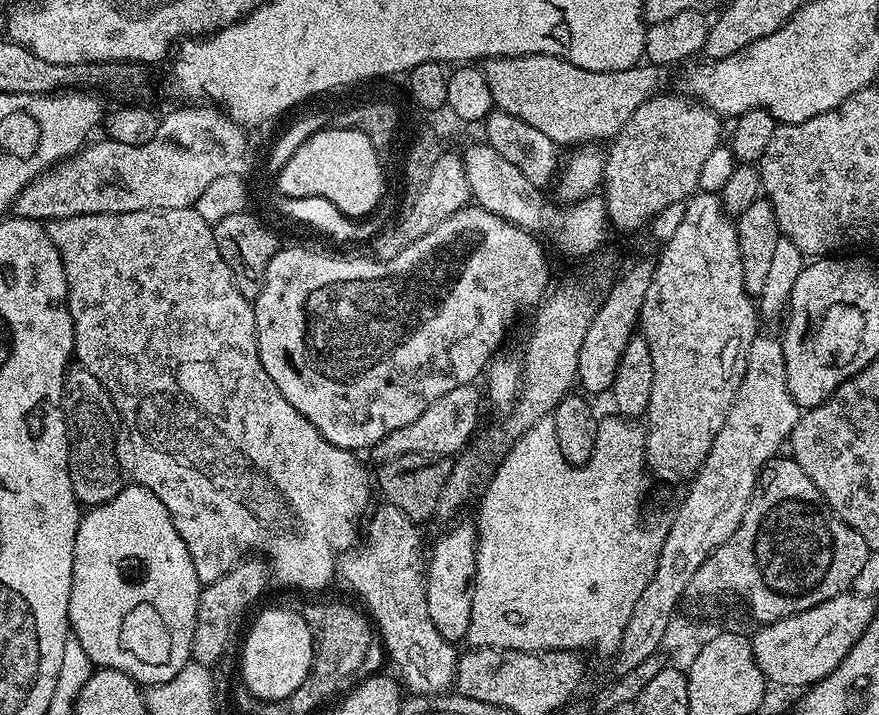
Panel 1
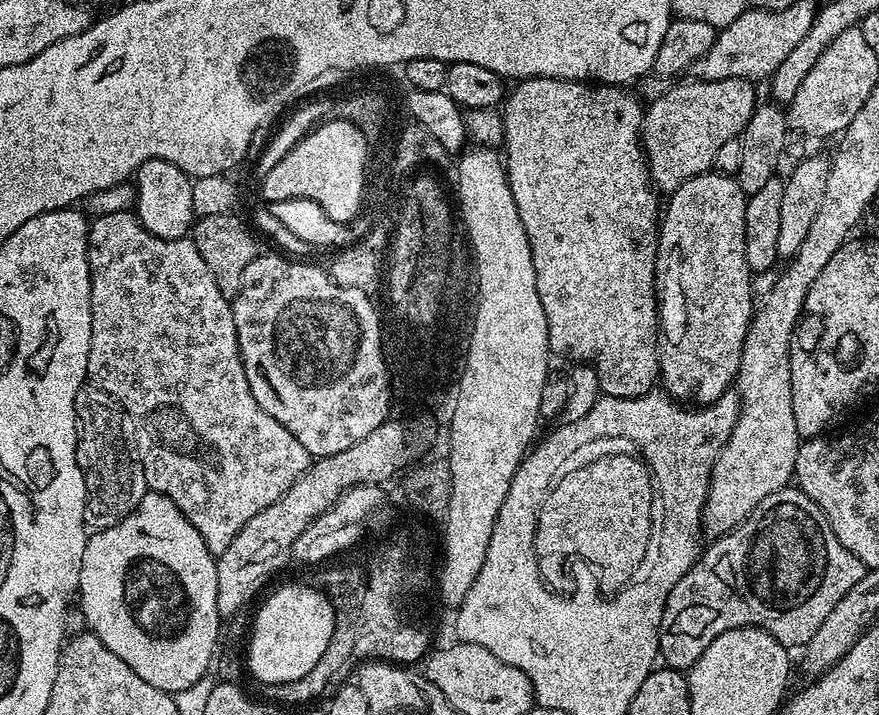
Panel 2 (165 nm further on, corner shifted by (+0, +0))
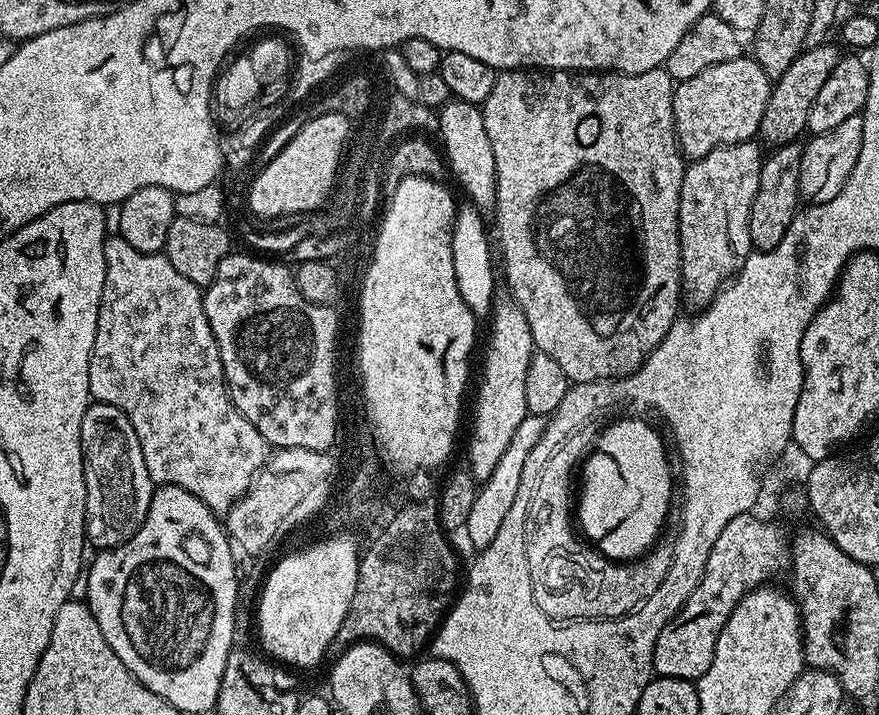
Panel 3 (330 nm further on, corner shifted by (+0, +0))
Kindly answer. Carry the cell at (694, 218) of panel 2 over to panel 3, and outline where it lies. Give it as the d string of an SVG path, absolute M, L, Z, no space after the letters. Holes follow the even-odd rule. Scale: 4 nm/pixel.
M750 139L718 146L710 150L710 154L691 161L684 169L680 195L680 283L683 299L687 303L689 300L696 310L703 309L715 298L725 281L739 273L746 258L754 251L750 238L750 210L754 194L758 194L762 163L761 145L756 143L755 139Z

